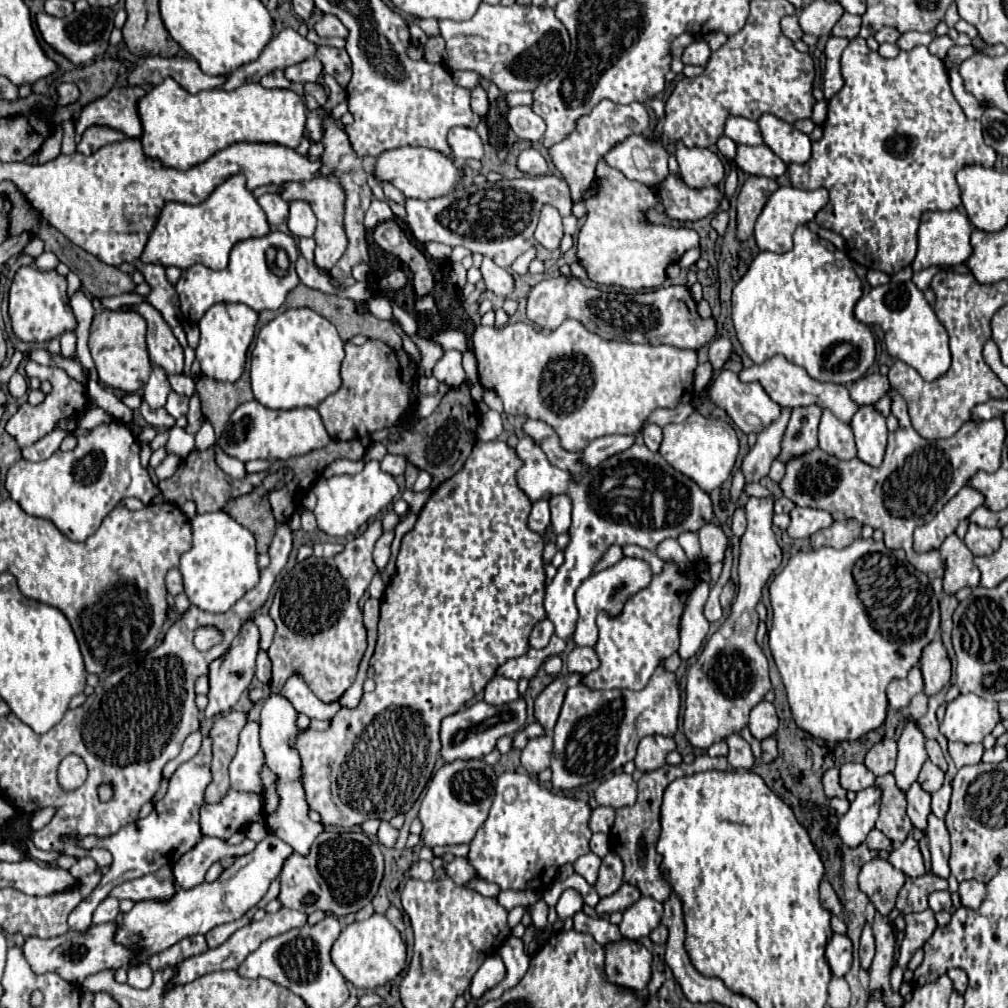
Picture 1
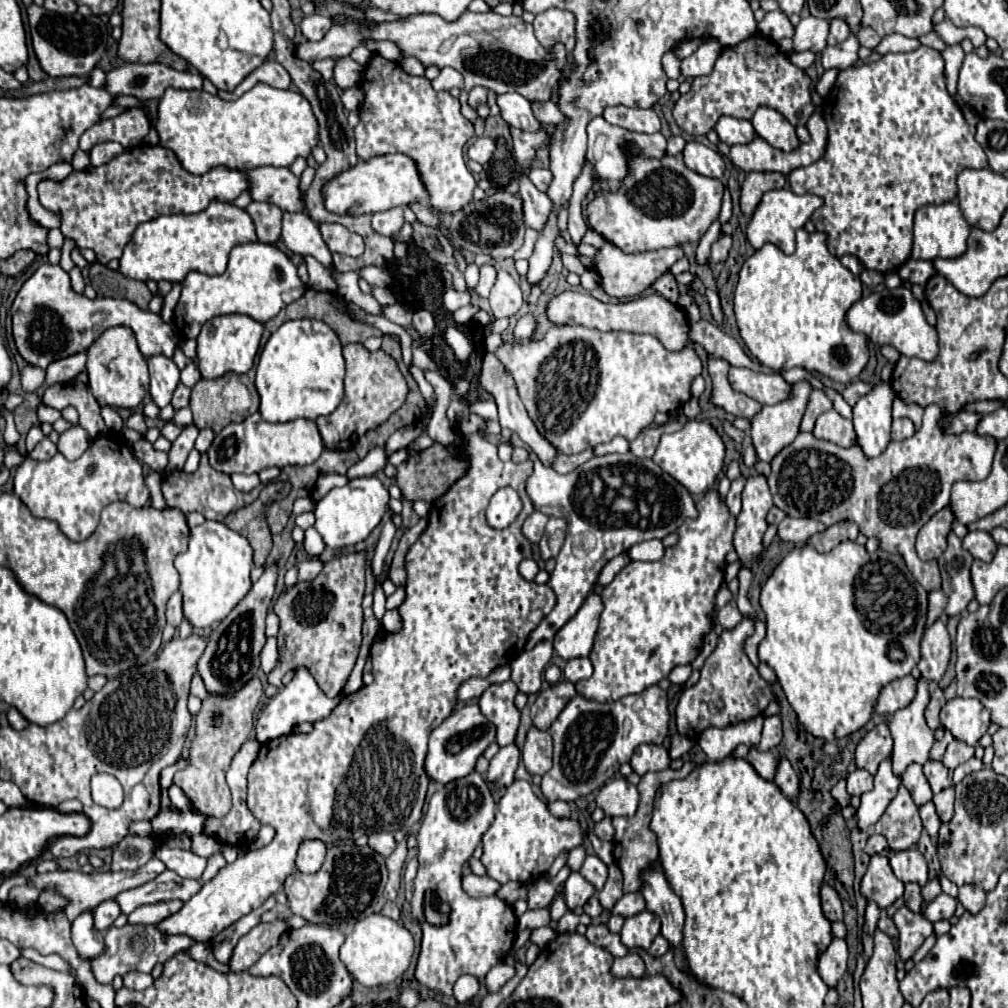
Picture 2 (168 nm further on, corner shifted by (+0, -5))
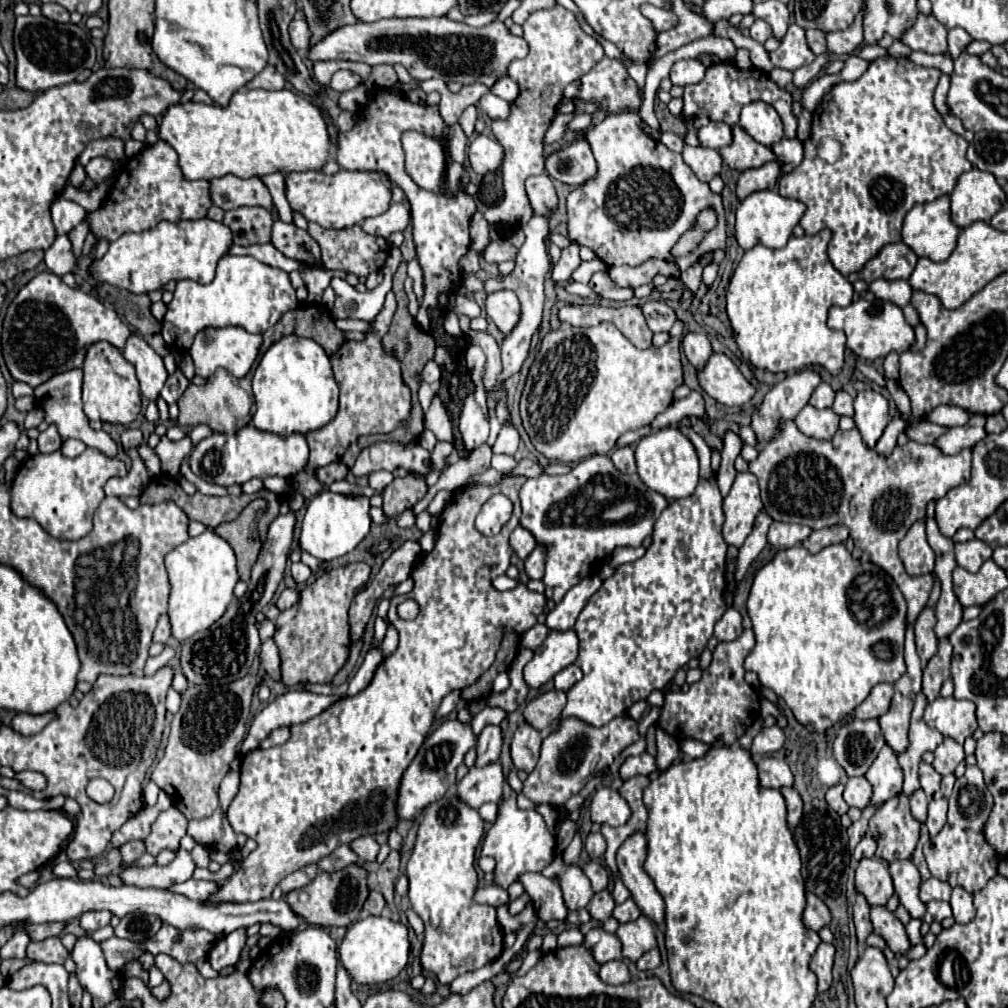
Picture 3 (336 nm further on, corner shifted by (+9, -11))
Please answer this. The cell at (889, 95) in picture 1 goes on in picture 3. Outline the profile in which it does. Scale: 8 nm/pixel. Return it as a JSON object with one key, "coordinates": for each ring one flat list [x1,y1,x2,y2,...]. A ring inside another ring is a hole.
{"coordinates":[[892,56,876,58,858,80,836,84,822,98,822,104,814,112,816,116,812,116,810,138,804,142,802,164,790,174,780,176,780,194,806,204,806,212,800,220,804,232,810,236,822,228,832,230,828,256,834,268,844,276,858,272,882,246,900,240,902,220,912,206,950,194,958,176,972,168,966,160,968,142,956,136,934,108,932,98,938,78,938,68,922,68,908,58,906,62],[826,136,842,144,842,158,836,164,828,164,816,154,816,144]]}

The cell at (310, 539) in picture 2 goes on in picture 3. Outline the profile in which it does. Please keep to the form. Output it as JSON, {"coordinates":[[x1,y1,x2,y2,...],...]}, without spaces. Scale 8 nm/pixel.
{"coordinates":[[302,562,292,564,292,578,296,584,304,584,310,578,310,568,306,568,306,564]]}

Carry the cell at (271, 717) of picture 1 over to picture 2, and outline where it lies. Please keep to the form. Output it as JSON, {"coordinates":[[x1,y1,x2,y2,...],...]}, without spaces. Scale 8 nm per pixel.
{"coordinates":[[303,840,297,852,297,870,305,874,313,874,321,868,323,858,325,858,323,840]]}

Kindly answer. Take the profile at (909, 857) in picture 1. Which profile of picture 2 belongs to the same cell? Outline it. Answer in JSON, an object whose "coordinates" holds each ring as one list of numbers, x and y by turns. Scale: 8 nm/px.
{"coordinates":[[917,848,895,852,889,862,901,882,917,882,919,886,927,884,927,862]]}

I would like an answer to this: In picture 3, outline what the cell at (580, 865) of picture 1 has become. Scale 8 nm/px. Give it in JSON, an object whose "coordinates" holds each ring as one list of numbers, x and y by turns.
{"coordinates":[[588,862,588,864,584,866,584,872,586,872,586,876,590,878,594,892,602,892,602,890,608,888,608,884,610,884,610,872,608,872,602,864,598,864,598,862]]}

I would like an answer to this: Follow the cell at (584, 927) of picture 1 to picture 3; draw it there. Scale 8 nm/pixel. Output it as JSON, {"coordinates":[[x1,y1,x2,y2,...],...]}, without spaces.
{"coordinates":[[592,928,586,938,584,938,584,946,592,952,594,960,598,964,610,962,610,960,620,960,622,952,620,952,620,940,616,938,616,934,608,934,604,928]]}

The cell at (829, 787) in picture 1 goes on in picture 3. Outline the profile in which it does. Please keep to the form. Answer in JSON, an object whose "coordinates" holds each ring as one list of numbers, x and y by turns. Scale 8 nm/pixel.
{"coordinates":[[836,784,836,786,832,786,832,788,826,792,826,802,828,802,828,806,830,806,836,814,840,814,840,816,848,812,848,804,844,802,842,792,844,792,844,784]]}

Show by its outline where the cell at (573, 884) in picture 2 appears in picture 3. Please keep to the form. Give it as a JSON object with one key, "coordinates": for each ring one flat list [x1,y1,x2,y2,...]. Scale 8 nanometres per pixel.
{"coordinates":[[558,854,551,864,544,868,542,875,550,879,556,878,560,882,568,910,584,908,594,896,594,890,584,870,576,864,566,864,562,854]]}

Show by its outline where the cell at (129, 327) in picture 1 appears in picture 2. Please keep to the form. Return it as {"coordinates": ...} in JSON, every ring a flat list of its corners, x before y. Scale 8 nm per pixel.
{"coordinates":[[129,326,107,328,87,350,87,374,89,388,101,406,135,408,149,392,147,360,143,358,135,332]]}

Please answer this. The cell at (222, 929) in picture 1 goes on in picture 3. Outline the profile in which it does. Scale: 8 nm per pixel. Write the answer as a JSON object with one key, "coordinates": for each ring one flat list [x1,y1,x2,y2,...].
{"coordinates":[[240,928,238,932,232,932,230,936,224,936,216,942,214,950,208,954,208,962,214,970,222,970,226,966,232,966,238,956,240,956,240,950,244,948,244,942,246,942,246,930]]}

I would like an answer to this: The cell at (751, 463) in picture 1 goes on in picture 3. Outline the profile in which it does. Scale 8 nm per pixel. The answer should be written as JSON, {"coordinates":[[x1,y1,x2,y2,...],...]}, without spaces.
{"coordinates":[[806,368,788,374,782,382,772,386,752,418,752,428,758,436,758,442,768,442,774,438,778,420,794,420,794,416,808,404,812,392,820,382,820,374]]}

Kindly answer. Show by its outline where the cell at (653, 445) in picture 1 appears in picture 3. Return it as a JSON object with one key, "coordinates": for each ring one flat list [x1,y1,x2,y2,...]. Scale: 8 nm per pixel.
{"coordinates":[[630,446,624,448,616,448,614,454,610,456,612,464,620,470,620,472,636,472,636,460,634,460,634,450]]}

